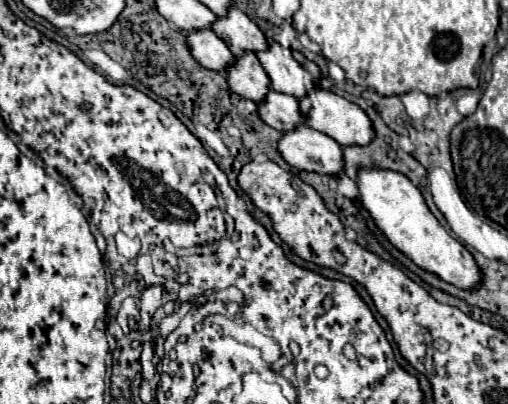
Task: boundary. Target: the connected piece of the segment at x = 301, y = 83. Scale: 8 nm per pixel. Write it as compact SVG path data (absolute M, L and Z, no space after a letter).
M270 39L270 49L264 53L256 53L262 67L266 69L272 89L278 93L304 97L308 89L314 89L318 85L322 73L320 67L312 61L308 61L302 53L284 49L276 41Z

